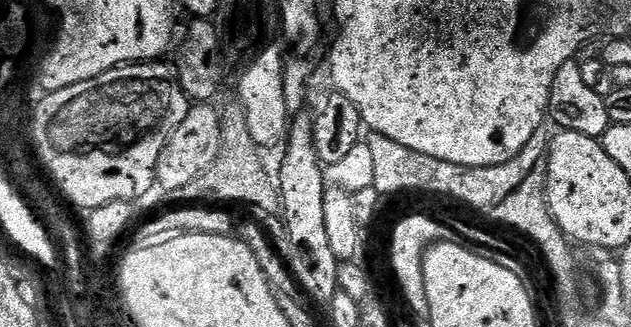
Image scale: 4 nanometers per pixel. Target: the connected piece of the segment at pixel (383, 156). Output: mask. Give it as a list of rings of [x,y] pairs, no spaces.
[[[370,132],[365,137],[365,144],[373,157],[373,188],[379,197],[394,196],[397,192],[435,192],[438,196],[450,195],[454,202],[466,196],[466,188],[482,188],[482,167],[466,168],[456,163],[443,162],[440,158],[428,158],[428,154],[416,154],[416,150],[408,150],[408,146],[400,146],[400,142],[392,142],[392,138],[384,138],[384,134]]]

